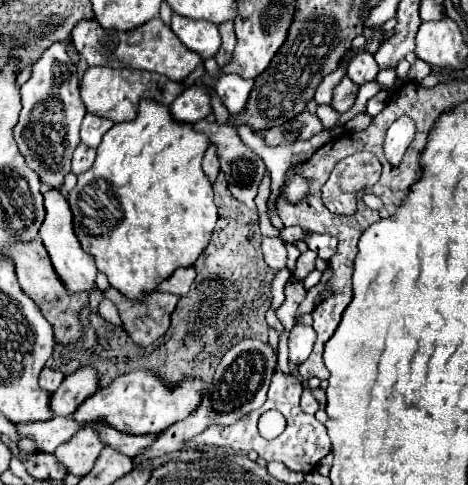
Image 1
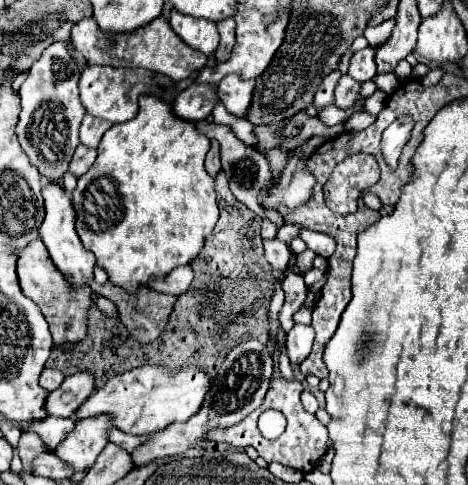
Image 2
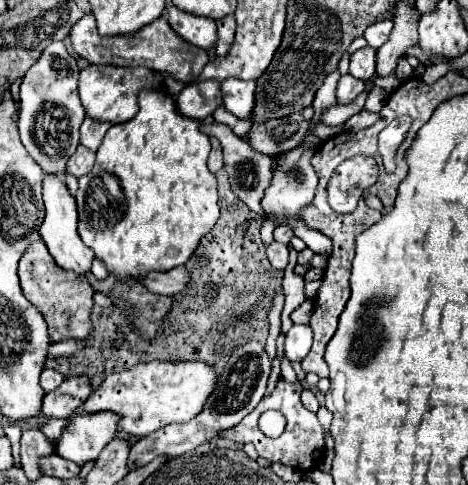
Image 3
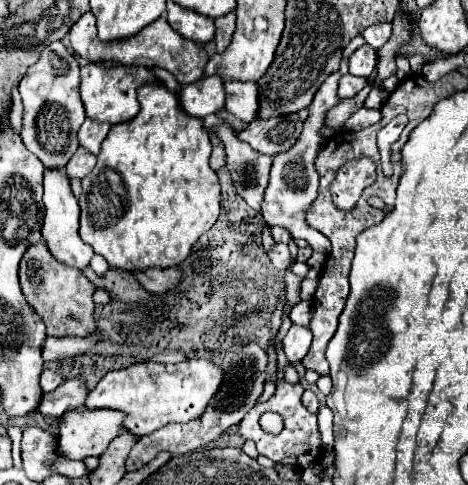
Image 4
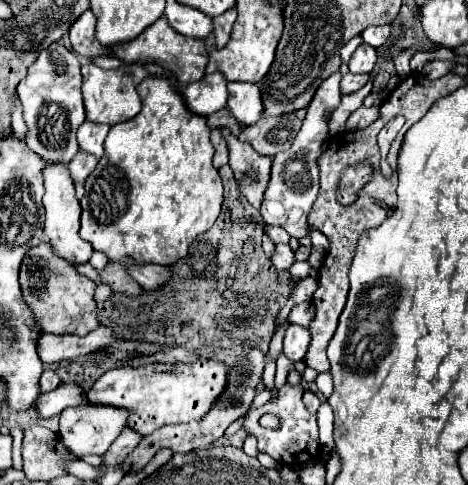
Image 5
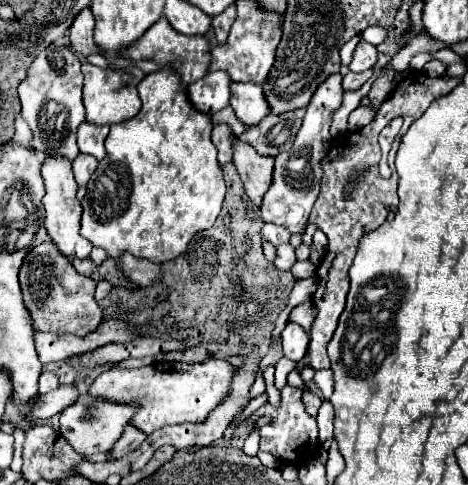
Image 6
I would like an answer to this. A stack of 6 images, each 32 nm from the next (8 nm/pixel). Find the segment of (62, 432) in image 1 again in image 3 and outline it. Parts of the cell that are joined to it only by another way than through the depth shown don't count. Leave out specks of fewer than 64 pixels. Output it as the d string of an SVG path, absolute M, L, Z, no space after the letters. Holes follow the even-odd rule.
M48 418L48 420L44 422L44 426L42 426L42 432L44 432L52 442L58 442L58 440L60 440L60 432L62 432L64 426L66 426L66 420L62 420L62 418Z

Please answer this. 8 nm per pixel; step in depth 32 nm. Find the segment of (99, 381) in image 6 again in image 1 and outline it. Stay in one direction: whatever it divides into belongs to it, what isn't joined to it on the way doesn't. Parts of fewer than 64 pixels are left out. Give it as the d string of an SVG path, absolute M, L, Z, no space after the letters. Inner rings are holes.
M134 370L114 378L106 388L100 388L86 398L74 412L74 420L86 422L102 418L106 424L126 434L158 434L174 422L186 420L200 406L202 394L204 380L198 376L184 376L178 384L168 388L164 376L158 376L154 370Z

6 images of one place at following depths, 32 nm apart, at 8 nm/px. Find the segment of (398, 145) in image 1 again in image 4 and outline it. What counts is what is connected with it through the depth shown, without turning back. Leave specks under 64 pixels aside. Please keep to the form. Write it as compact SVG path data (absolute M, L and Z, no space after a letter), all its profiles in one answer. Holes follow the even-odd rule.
M404 114L396 116L394 120L390 120L380 132L378 132L378 148L380 148L380 156L382 156L382 172L386 176L392 176L392 164L390 164L390 146L392 142L398 140L402 128L406 126L408 118Z

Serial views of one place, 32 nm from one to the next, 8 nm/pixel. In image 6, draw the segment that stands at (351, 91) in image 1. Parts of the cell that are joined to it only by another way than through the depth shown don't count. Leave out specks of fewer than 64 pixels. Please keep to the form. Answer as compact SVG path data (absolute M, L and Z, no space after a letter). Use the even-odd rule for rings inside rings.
M372 68L370 70L366 70L366 72L360 72L360 74L346 74L344 76L344 80L342 80L342 86L344 86L344 90L356 90L356 88L360 88L370 76L372 76Z

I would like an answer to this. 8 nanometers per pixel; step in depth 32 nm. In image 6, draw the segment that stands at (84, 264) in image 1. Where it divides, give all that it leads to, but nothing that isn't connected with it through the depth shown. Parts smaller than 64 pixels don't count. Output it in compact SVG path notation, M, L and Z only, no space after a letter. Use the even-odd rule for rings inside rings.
M46 156L42 164L42 178L46 184L46 194L42 198L42 204L46 208L46 230L52 238L52 242L58 246L58 250L72 258L88 258L92 244L80 234L80 218L82 218L82 204L76 198L78 184L72 176L72 160L66 156Z

